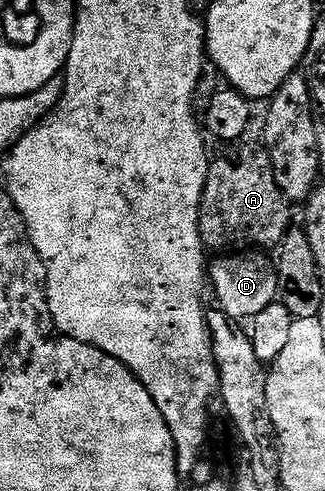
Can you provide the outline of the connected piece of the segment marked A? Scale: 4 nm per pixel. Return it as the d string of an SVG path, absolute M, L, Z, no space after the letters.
M260 144L243 146L239 147L241 150L233 158L220 158L217 162L215 159L208 168L200 201L200 238L209 251L228 252L233 248L279 247L294 222L292 221L293 207L282 192L282 188L278 188L278 180L274 180L274 168L270 164L268 151Z

